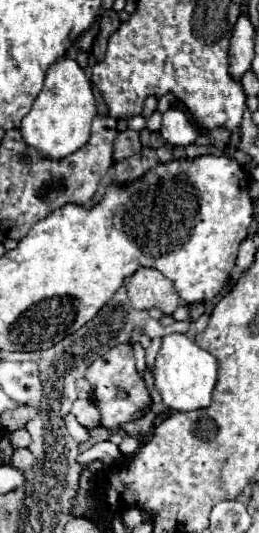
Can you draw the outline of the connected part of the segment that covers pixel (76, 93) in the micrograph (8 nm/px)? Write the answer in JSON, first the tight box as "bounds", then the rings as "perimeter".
{"bounds":[21,58,97,160],"perimeter":[[[59,58],[45,74],[45,84],[33,102],[31,112],[21,122],[23,140],[47,160],[63,160],[83,148],[91,134],[91,120],[97,114],[91,82],[73,58]]]}

